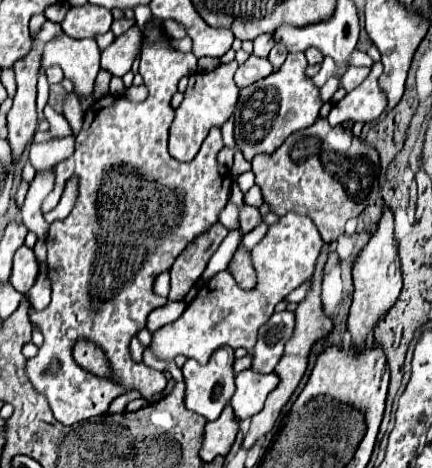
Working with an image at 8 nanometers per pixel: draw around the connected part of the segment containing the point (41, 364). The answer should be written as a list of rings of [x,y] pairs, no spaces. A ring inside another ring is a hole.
[[[154,19],[154,23],[148,27],[148,31],[146,31],[146,35],[144,35],[142,55],[140,55],[140,69],[138,69],[138,73],[142,75],[142,79],[144,79],[144,83],[146,83],[146,87],[148,87],[148,91],[150,91],[148,99],[142,101],[142,103],[132,103],[132,101],[128,101],[128,99],[122,97],[122,95],[106,95],[106,97],[94,101],[94,103],[88,107],[88,111],[86,111],[84,125],[82,125],[80,133],[76,135],[74,155],[68,157],[68,159],[64,159],[64,161],[60,161],[60,163],[56,163],[56,165],[52,167],[54,173],[56,173],[54,189],[48,193],[48,197],[46,197],[44,203],[42,203],[44,213],[48,213],[50,209],[54,209],[54,207],[58,205],[58,199],[60,199],[62,193],[64,193],[66,183],[68,183],[74,175],[78,177],[78,197],[76,197],[76,205],[74,205],[72,213],[66,217],[66,221],[62,221],[62,223],[60,223],[60,221],[52,223],[52,225],[50,225],[50,231],[48,231],[48,241],[46,241],[46,245],[48,245],[48,275],[50,275],[50,279],[52,279],[52,301],[50,301],[50,305],[48,305],[44,311],[30,309],[30,313],[28,313],[28,315],[30,315],[30,323],[36,325],[36,327],[40,329],[40,333],[44,335],[44,345],[40,347],[38,355],[36,355],[34,359],[28,361],[26,371],[28,371],[28,377],[30,377],[30,381],[34,383],[34,387],[36,387],[38,391],[42,391],[42,393],[48,397],[48,403],[50,403],[50,407],[52,407],[54,417],[56,417],[60,423],[64,423],[64,425],[74,425],[74,423],[86,421],[86,419],[90,419],[90,417],[104,415],[104,413],[108,411],[110,403],[112,403],[118,395],[122,395],[128,391],[142,391],[146,397],[152,397],[152,395],[164,391],[164,387],[166,387],[166,383],[168,383],[166,375],[162,375],[160,371],[154,371],[154,369],[146,367],[144,363],[136,363],[136,361],[130,357],[130,349],[128,349],[128,347],[130,347],[130,339],[136,337],[138,331],[146,327],[146,319],[148,319],[150,311],[154,311],[156,307],[166,305],[166,299],[164,299],[164,297],[158,297],[158,295],[152,291],[154,279],[156,279],[162,271],[168,271],[168,269],[172,267],[174,259],[184,251],[184,247],[186,247],[194,237],[198,237],[198,233],[204,233],[206,229],[210,229],[210,225],[214,225],[214,223],[218,221],[218,213],[224,209],[224,205],[228,203],[228,195],[230,195],[230,171],[228,171],[224,165],[220,165],[218,159],[216,159],[218,151],[224,147],[220,129],[212,129],[212,131],[210,131],[210,135],[206,137],[204,145],[200,147],[196,159],[190,161],[190,163],[174,161],[174,159],[170,157],[170,153],[168,153],[168,129],[170,129],[170,123],[172,123],[172,119],[174,119],[174,109],[170,107],[170,99],[172,99],[172,95],[178,90],[177,86],[179,80],[184,76],[195,73],[195,70],[197,70],[198,59],[191,52],[183,53],[173,49],[170,45],[170,38],[167,37],[167,35],[164,35],[160,23],[162,23],[162,21]],[[118,201],[128,201],[128,211],[126,211],[126,207],[122,207]],[[78,339],[88,339],[88,341],[96,343],[98,347],[102,347],[102,349],[106,351],[108,361],[110,361],[112,371],[114,371],[113,379],[97,377],[76,365],[76,361],[74,361],[74,357],[72,357],[72,347],[74,347],[74,343],[76,343]],[[52,361],[58,361],[58,365],[60,365],[60,369],[56,369],[54,373],[50,373],[50,369],[48,369]]]

